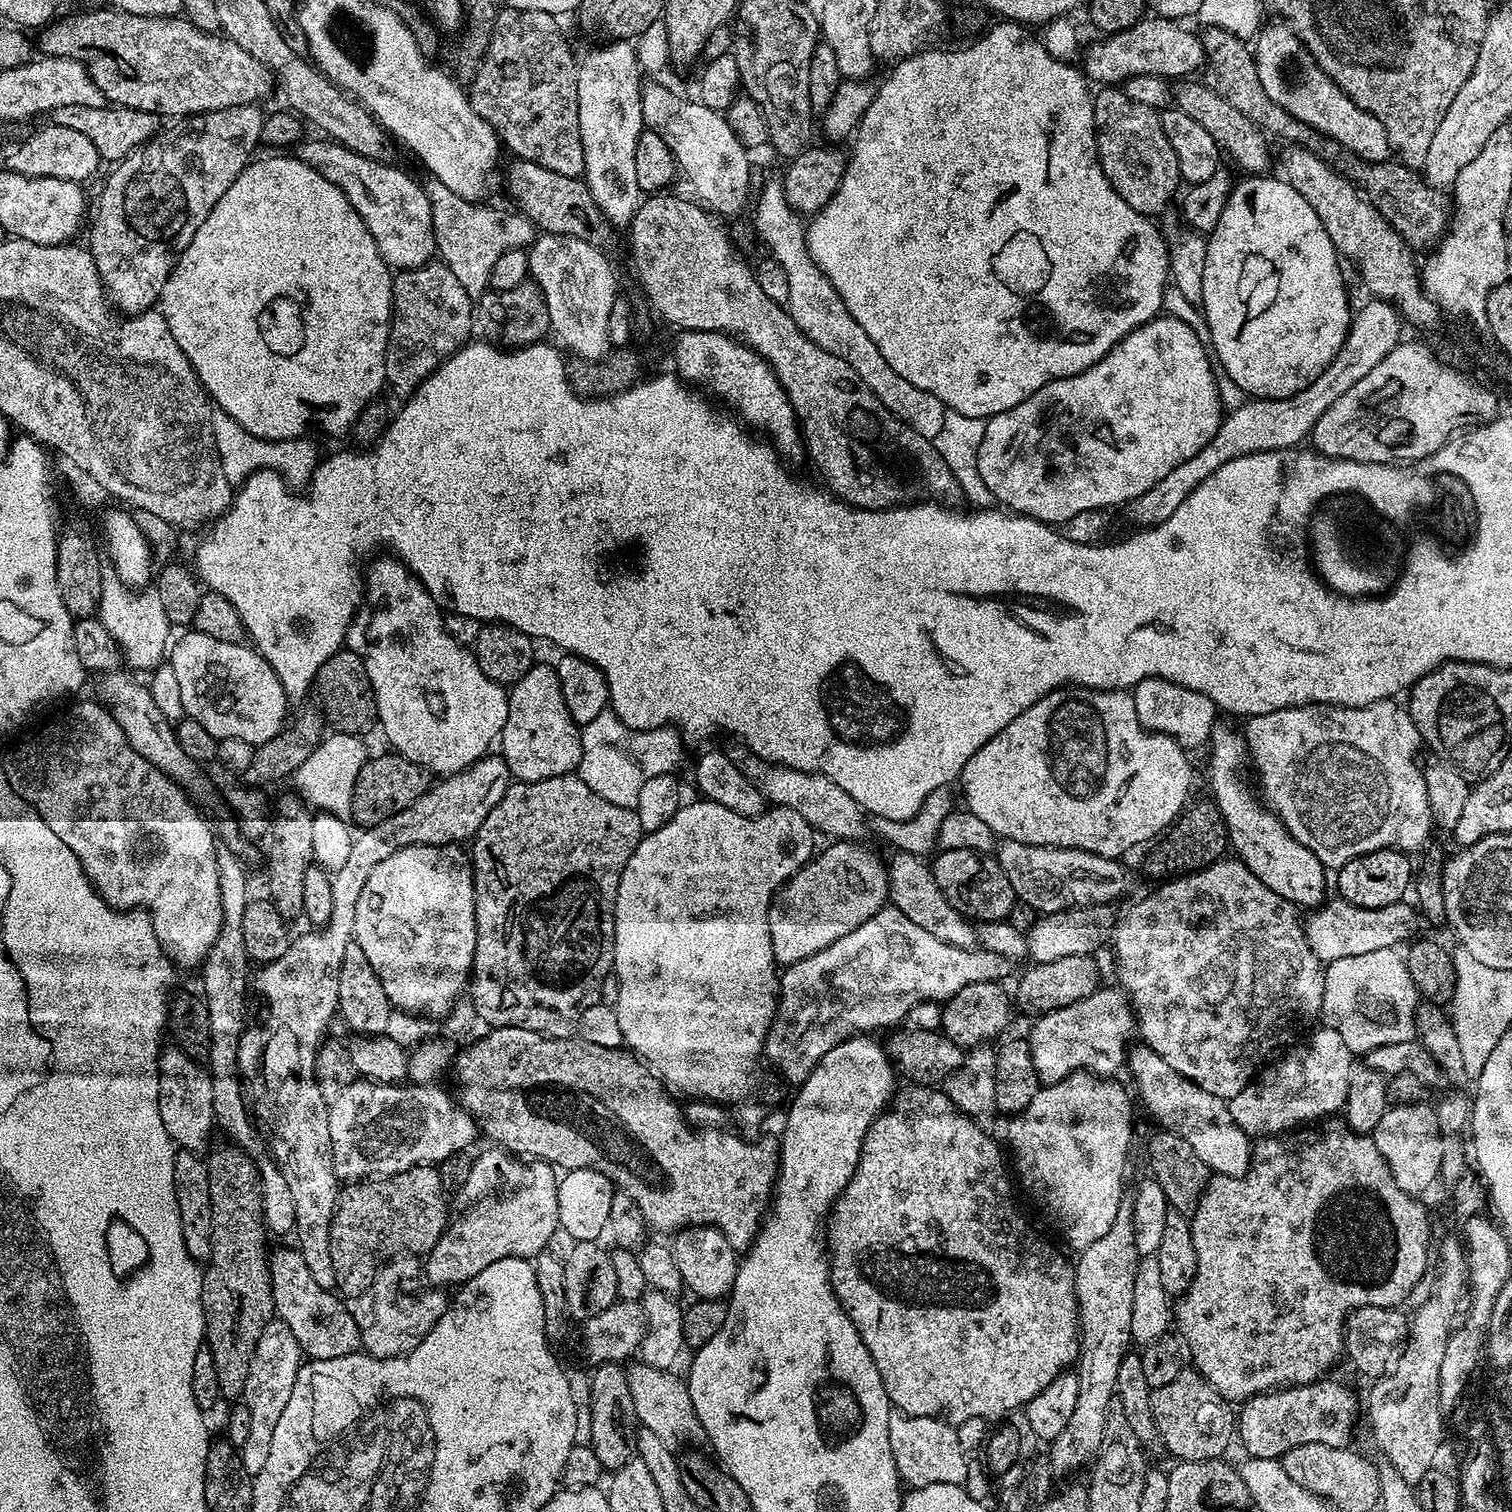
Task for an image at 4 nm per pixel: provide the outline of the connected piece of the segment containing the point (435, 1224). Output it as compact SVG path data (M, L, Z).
M419 1164L387 1178L348 1182L339 1189L330 1222L330 1262L334 1262L335 1291L341 1297L361 1296L377 1267L393 1256L431 1252L450 1223L440 1170L431 1164Z

